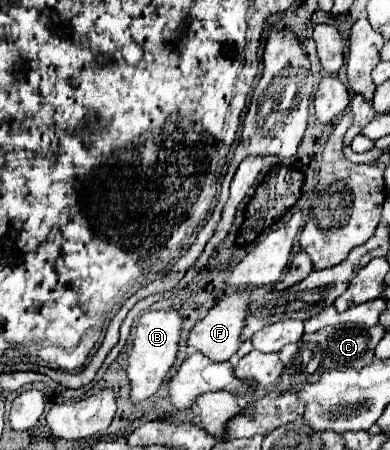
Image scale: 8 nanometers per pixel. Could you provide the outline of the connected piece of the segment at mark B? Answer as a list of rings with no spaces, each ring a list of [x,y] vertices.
[[[161,309],[161,311],[147,311],[139,323],[137,323],[137,333],[133,341],[133,351],[129,355],[129,367],[127,375],[131,381],[131,401],[143,401],[151,397],[163,379],[167,377],[169,369],[173,367],[177,353],[179,353],[179,339],[181,339],[181,327],[183,319],[179,311],[175,309]]]

